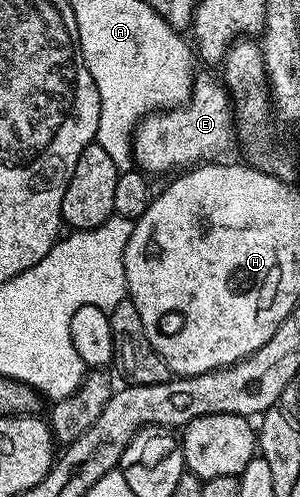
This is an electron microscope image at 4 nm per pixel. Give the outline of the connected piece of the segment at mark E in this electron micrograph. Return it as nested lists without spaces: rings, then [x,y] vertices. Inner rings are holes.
[[[198,76],[194,79],[194,90],[190,93],[189,102],[165,112],[149,114],[138,124],[132,139],[132,158],[137,169],[150,176],[174,170],[177,166],[190,168],[217,159],[214,157],[229,144],[230,134],[232,138],[232,103],[225,85],[219,79],[217,82],[214,78]]]

